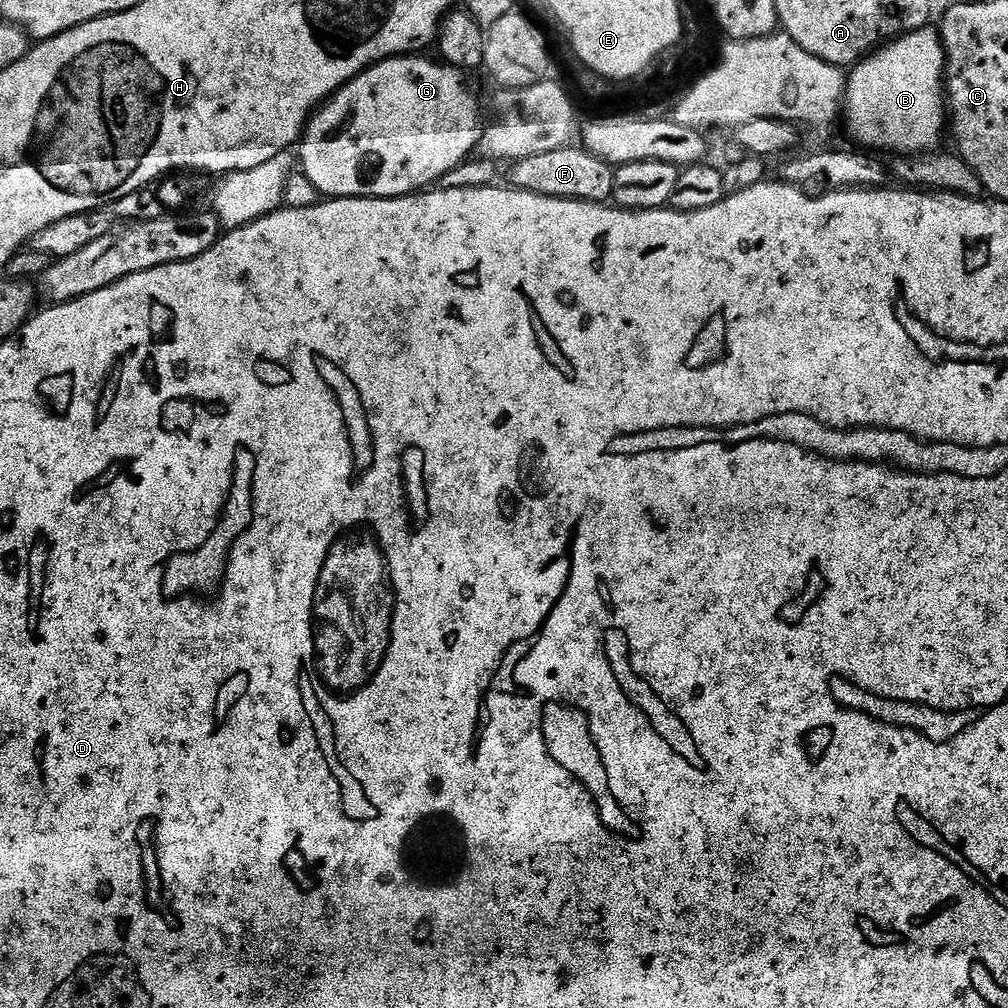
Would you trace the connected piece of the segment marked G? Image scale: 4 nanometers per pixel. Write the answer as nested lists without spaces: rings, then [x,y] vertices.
[[[409,54],[407,56],[391,56],[388,60],[379,60],[371,64],[364,72],[359,72],[343,88],[339,88],[333,96],[329,96],[315,112],[312,113],[304,135],[298,141],[298,164],[304,176],[314,182],[314,186],[324,198],[339,198],[342,196],[373,196],[375,200],[389,200],[395,196],[410,196],[431,189],[451,169],[466,162],[479,147],[483,136],[483,125],[480,124],[480,110],[474,95],[464,85],[465,76],[459,69],[435,59],[427,60],[424,54]]]

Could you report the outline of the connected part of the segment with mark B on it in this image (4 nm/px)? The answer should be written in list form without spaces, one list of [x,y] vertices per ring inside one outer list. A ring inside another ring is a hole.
[[[932,26],[897,36],[865,56],[847,73],[844,90],[842,124],[844,120],[853,145],[876,154],[935,153],[944,132],[946,136],[944,65],[944,44]]]

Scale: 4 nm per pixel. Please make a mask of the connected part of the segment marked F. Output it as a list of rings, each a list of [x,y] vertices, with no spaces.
[[[580,146],[546,150],[546,154],[534,154],[515,161],[510,168],[511,187],[550,198],[585,200],[591,204],[611,201],[615,178],[616,168],[613,165],[596,159]]]

